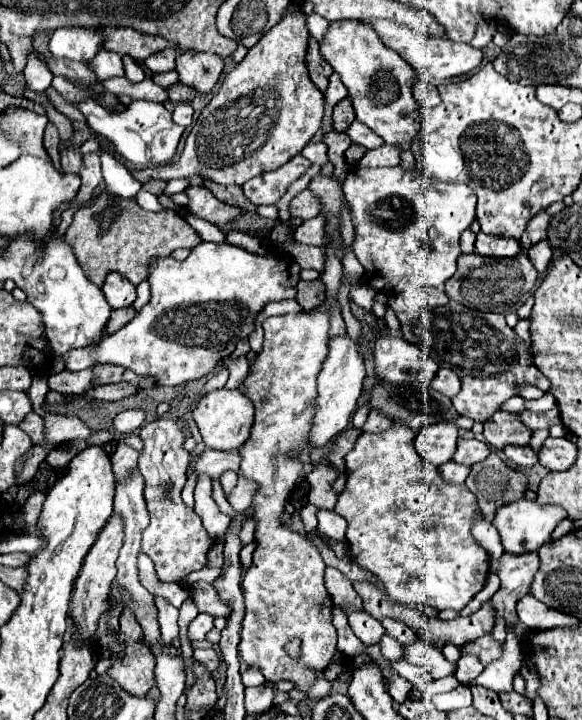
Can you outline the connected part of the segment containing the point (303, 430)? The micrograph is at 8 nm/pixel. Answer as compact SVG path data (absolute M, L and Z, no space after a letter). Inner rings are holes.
M302 310L298 314L288 314L288 316L274 316L266 318L262 328L264 328L264 344L262 352L258 352L250 360L250 370L246 374L246 380L240 388L246 398L252 400L256 408L254 416L254 426L250 432L250 438L242 444L240 452L240 474L246 480L254 480L258 484L258 492L254 492L254 500L250 504L252 510L252 520L256 524L254 530L254 560L250 570L244 574L242 580L242 590L246 598L246 616L242 620L242 632L240 632L240 658L248 664L258 668L268 682L280 682L288 680L294 684L296 690L308 692L314 682L316 682L316 672L326 670L330 660L336 654L336 628L332 624L332 598L328 590L324 588L324 568L326 564L322 562L318 550L304 540L298 532L282 524L282 514L284 514L284 502L290 494L290 490L304 478L304 462L300 460L302 452L310 452L310 428L312 428L312 418L314 418L314 396L316 394L316 378L318 372L322 370L322 364L328 356L328 330L330 330L330 310ZM298 638L300 644L300 656L292 658L284 646L292 640Z

